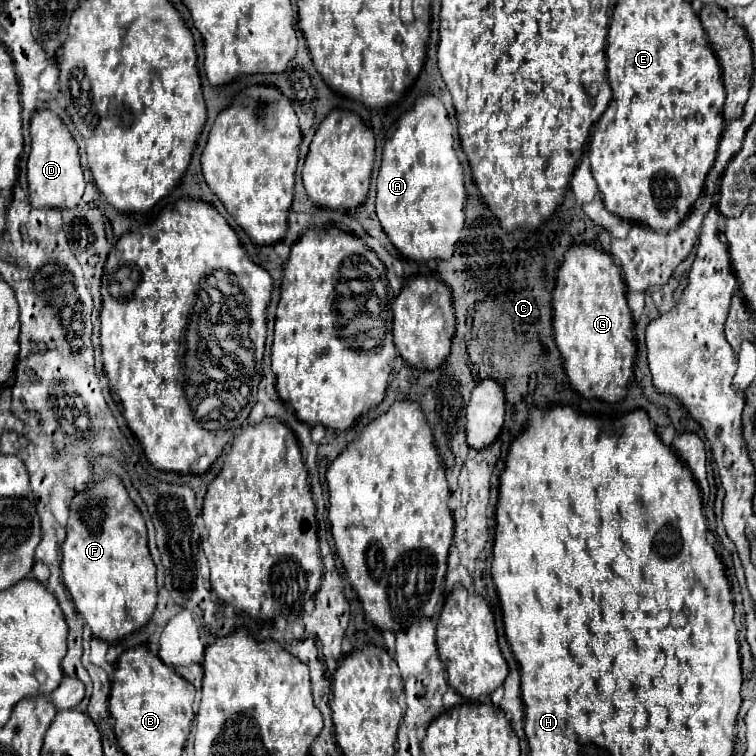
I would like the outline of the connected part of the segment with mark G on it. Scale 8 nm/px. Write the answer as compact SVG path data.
M583 241L569 245L553 289L553 335L575 391L587 399L597 397L609 403L625 397L637 347L621 269L609 253Z

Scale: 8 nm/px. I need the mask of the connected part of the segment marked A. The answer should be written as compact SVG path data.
M421 95L413 107L397 119L397 131L383 147L383 161L377 175L377 217L399 253L407 259L427 261L427 259L449 259L453 247L459 241L459 231L463 227L465 203L465 185L463 185L463 167L453 149L451 125L443 103L435 95Z

